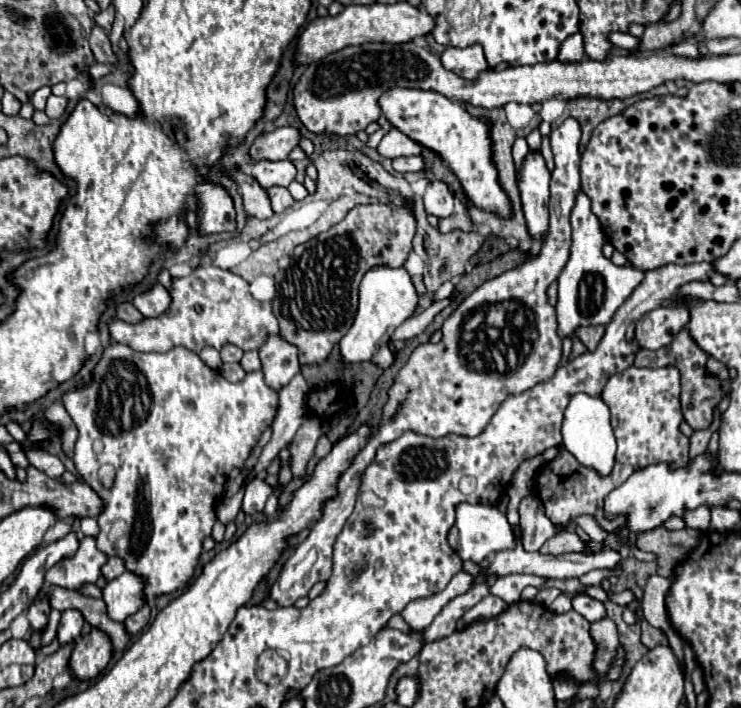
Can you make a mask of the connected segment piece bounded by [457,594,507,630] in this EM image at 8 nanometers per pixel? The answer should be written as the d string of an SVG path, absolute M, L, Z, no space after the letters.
M485 596L477 606L473 606L469 612L465 612L463 616L461 616L461 620L457 622L457 630L461 630L461 628L465 628L467 624L471 624L471 622L475 622L475 620L487 620L487 618L495 618L499 612L503 612L507 608L507 604L501 600L501 598L497 598L497 596Z

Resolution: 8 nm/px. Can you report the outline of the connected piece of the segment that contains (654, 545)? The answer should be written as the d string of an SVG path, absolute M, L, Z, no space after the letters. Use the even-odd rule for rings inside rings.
M659 526L657 530L645 532L637 536L637 546L639 550L653 552L659 558L659 576L671 576L673 568L681 564L691 550L697 546L701 532L693 528L683 528L683 530L667 530Z

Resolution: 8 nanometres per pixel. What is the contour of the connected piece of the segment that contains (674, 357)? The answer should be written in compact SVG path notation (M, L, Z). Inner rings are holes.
M685 328L675 336L675 340L669 346L661 348L661 350L639 350L637 358L635 358L635 366L647 366L647 368L677 366L677 370L681 372L681 410L683 410L685 422L693 430L707 430L713 422L715 408L725 398L725 382L721 382L717 376L713 376L705 370L707 358L709 356L697 346L697 342L693 342L689 330L685 330Z

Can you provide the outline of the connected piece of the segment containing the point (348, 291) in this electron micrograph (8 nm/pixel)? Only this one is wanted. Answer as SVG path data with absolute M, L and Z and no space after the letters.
M361 204L327 232L297 246L281 264L275 274L277 296L273 300L273 312L279 320L281 338L297 346L301 366L329 360L335 344L353 326L361 278L379 264L403 266L413 250L413 234L415 220L407 206L401 206L395 216L387 204Z

